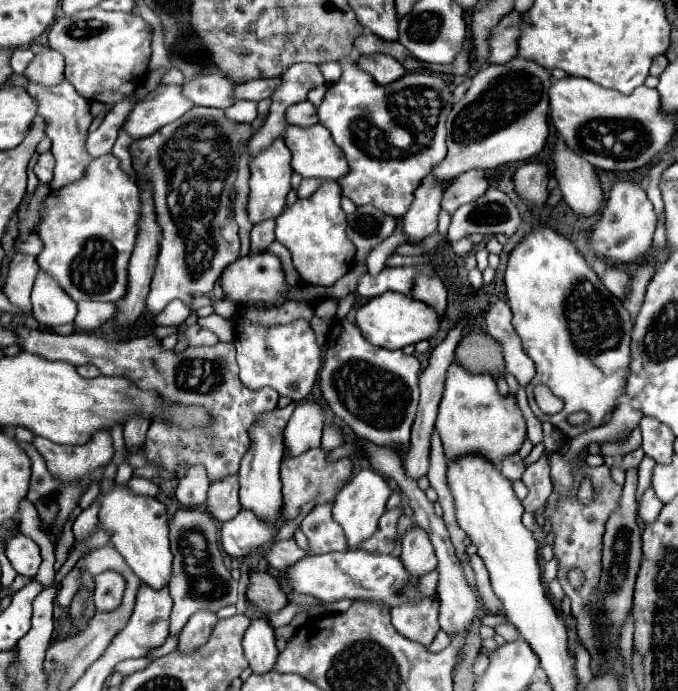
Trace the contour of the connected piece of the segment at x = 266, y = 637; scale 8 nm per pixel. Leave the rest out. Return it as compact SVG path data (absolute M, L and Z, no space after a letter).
M252 620L244 634L242 646L252 672L266 674L274 670L278 648L274 646L274 630L266 620Z

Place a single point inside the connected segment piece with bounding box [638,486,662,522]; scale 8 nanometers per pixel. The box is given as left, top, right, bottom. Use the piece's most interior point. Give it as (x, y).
(648, 502)

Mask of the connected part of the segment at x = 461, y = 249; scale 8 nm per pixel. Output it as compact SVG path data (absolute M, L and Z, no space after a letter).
M462 238L460 242L454 242L452 244L452 250L454 250L454 254L458 254L458 256L466 256L468 252L472 252L476 248L476 244L470 240L470 238Z

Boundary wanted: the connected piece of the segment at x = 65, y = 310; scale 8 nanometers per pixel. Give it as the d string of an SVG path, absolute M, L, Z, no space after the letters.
M40 272L32 290L32 316L44 328L54 328L74 322L76 302L46 272Z

